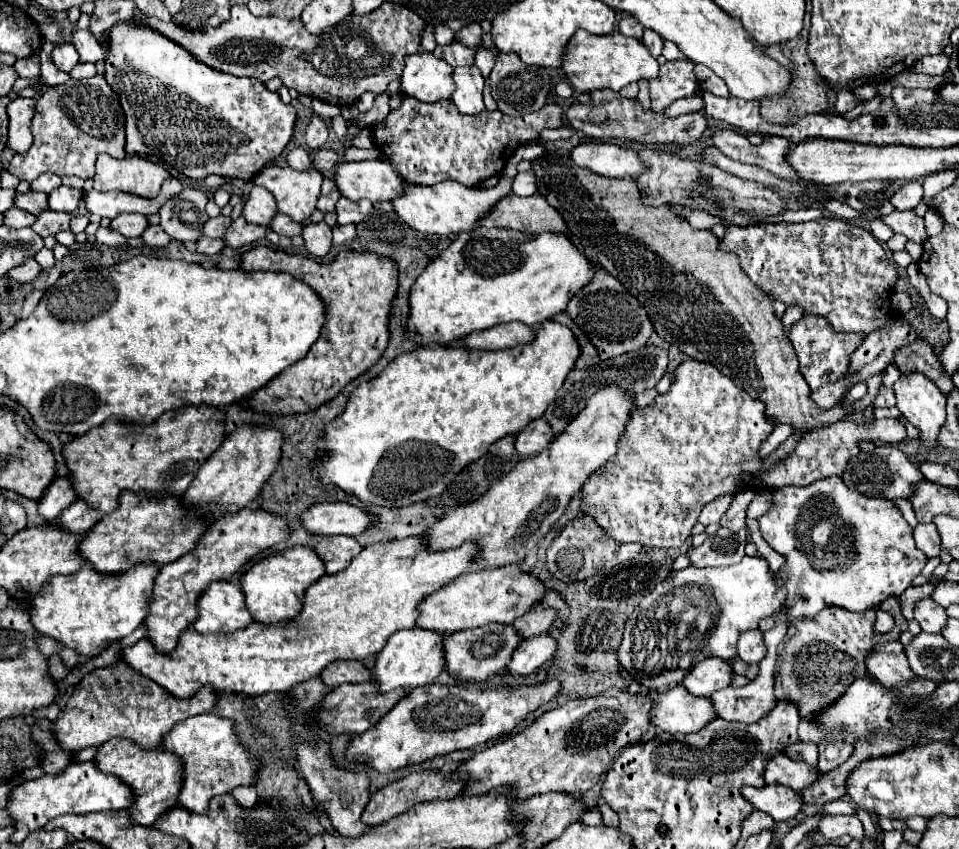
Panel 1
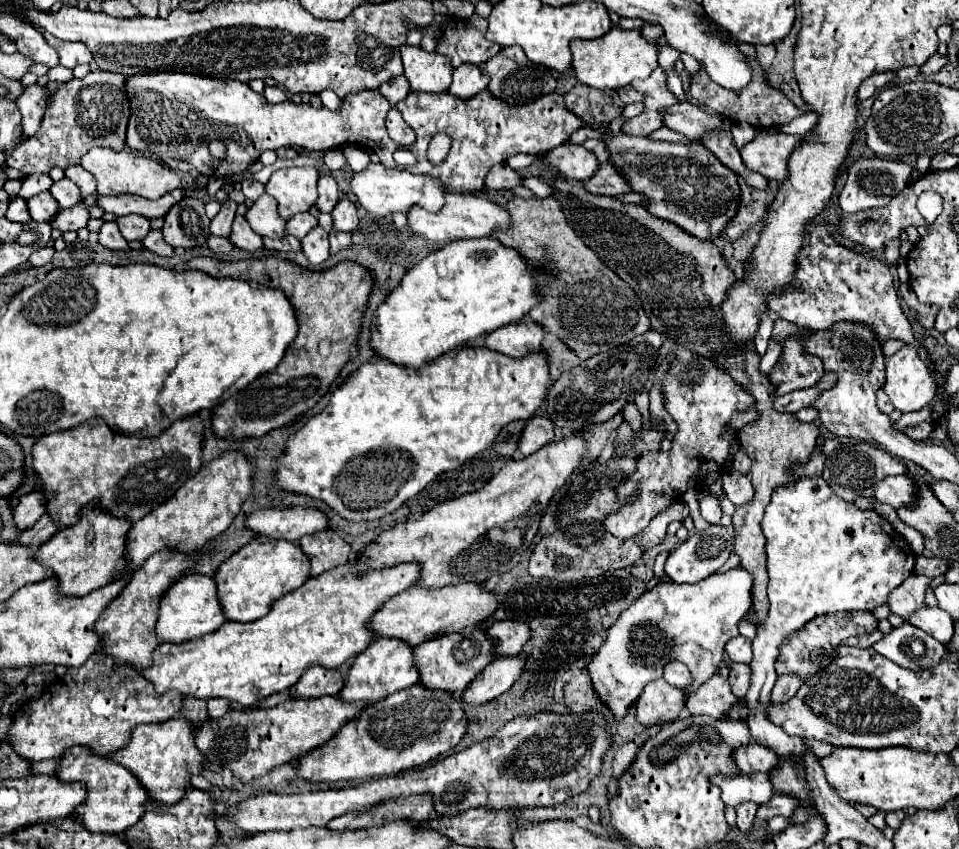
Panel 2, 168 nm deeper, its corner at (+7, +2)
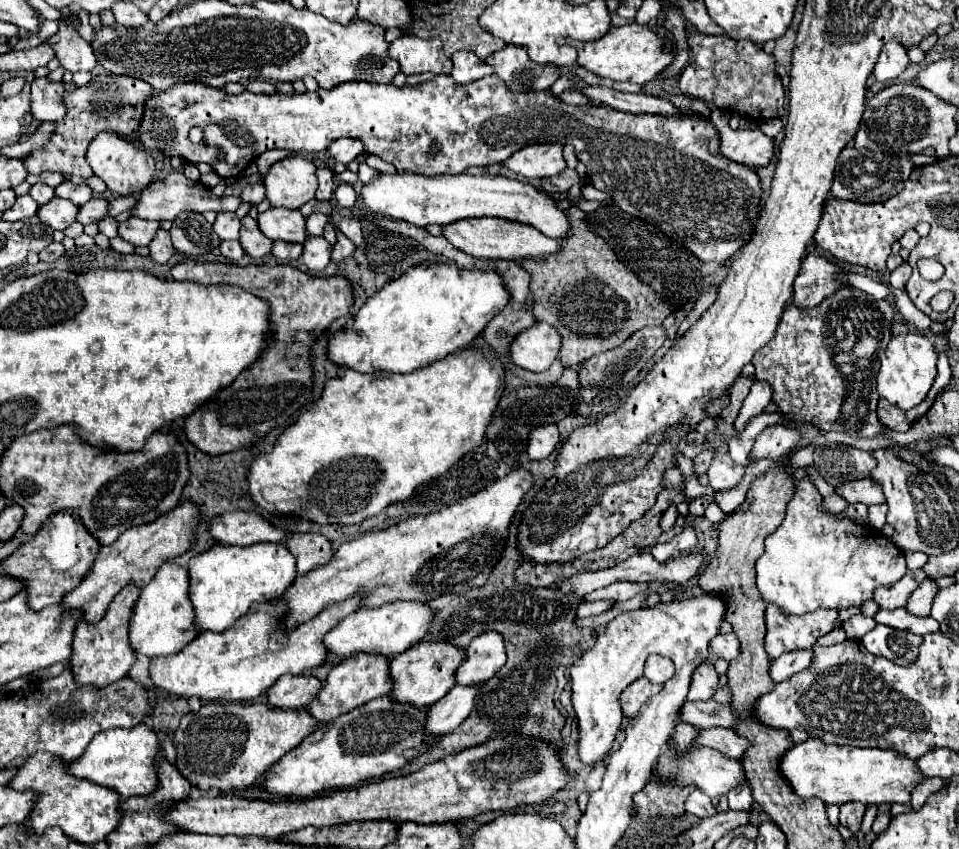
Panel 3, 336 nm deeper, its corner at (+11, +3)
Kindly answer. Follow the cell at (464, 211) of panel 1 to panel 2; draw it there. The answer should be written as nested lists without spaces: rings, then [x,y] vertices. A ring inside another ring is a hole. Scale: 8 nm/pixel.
[[[448,195],[446,205],[440,213],[428,213],[420,207],[408,211],[410,229],[430,241],[458,241],[458,239],[482,239],[490,237],[496,229],[508,229],[510,227],[510,215],[500,205],[492,203],[488,197],[474,197],[474,195]]]

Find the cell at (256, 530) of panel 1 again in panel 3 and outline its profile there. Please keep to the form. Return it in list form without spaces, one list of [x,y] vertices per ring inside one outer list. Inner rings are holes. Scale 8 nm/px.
[[[128,584],[114,596],[114,600],[102,620],[78,624],[78,628],[74,632],[72,658],[70,658],[70,666],[76,672],[78,684],[90,684],[90,686],[104,688],[104,686],[128,676],[132,664],[136,662],[136,652],[130,646],[130,638],[128,638],[128,628],[130,628],[132,608],[136,606],[138,596],[140,596],[140,588],[136,588],[136,584]]]

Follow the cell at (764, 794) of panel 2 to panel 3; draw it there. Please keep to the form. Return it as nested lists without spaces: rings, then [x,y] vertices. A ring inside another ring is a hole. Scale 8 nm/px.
[[[694,746],[684,756],[676,756],[672,752],[672,748],[668,748],[660,756],[660,760],[658,760],[658,772],[662,776],[672,776],[672,772],[674,772],[676,774],[676,780],[680,780],[680,784],[696,784],[710,798],[726,796],[730,790],[746,784],[746,774],[744,774],[742,762],[728,760],[726,756],[720,756],[720,752],[714,752],[712,748],[704,748],[704,746]]]

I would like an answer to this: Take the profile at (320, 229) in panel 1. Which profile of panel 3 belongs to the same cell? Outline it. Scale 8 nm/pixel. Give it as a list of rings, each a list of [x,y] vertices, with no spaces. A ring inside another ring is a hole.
[[[312,236],[304,242],[304,252],[302,252],[302,262],[314,270],[320,272],[326,268],[326,264],[330,262],[330,252],[332,246],[324,240],[324,236]]]

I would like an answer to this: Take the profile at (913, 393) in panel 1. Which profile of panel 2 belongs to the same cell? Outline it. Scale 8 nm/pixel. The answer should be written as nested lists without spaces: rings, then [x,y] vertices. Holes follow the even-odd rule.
[[[904,345],[886,361],[884,391],[902,413],[922,409],[936,395],[932,359],[922,359],[918,345]]]

